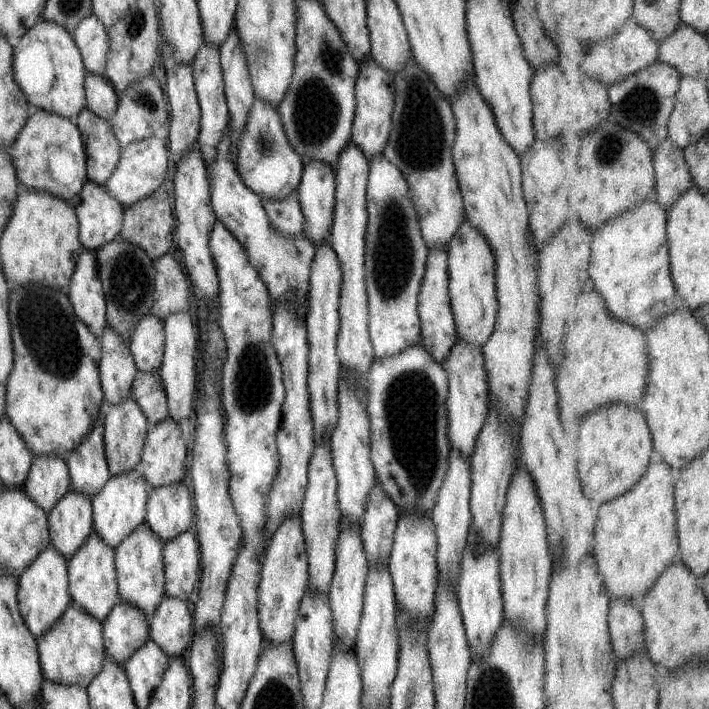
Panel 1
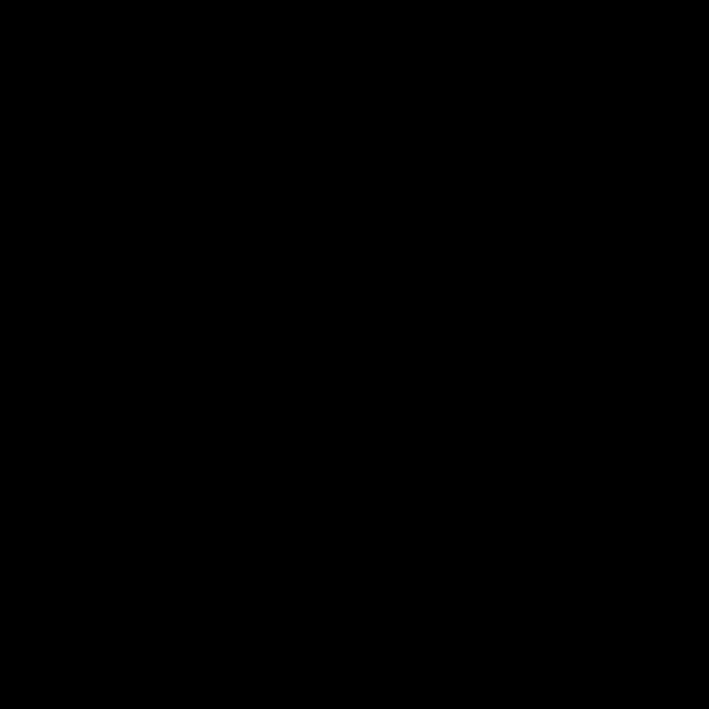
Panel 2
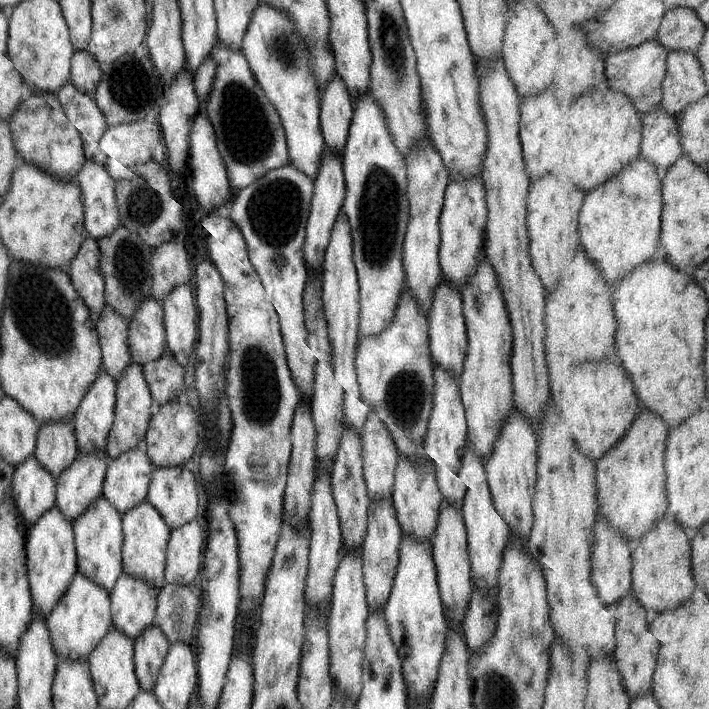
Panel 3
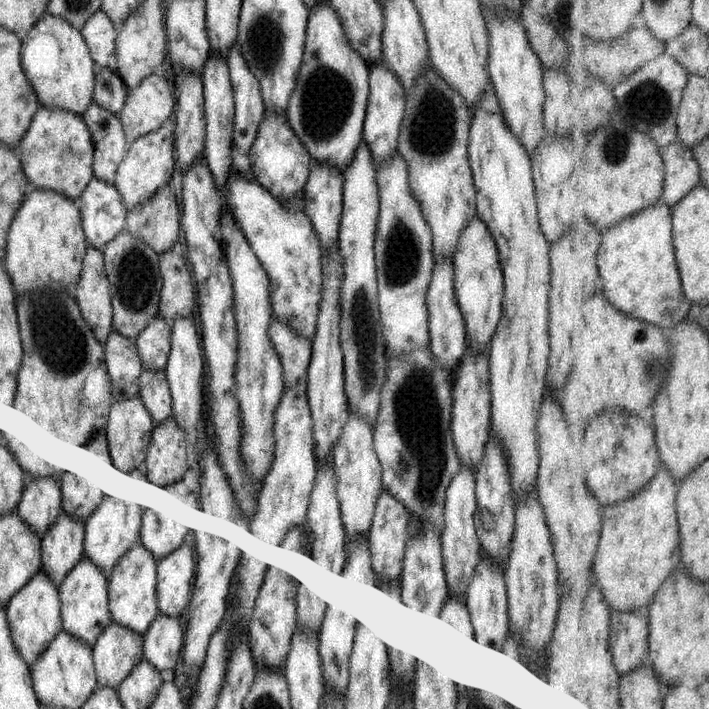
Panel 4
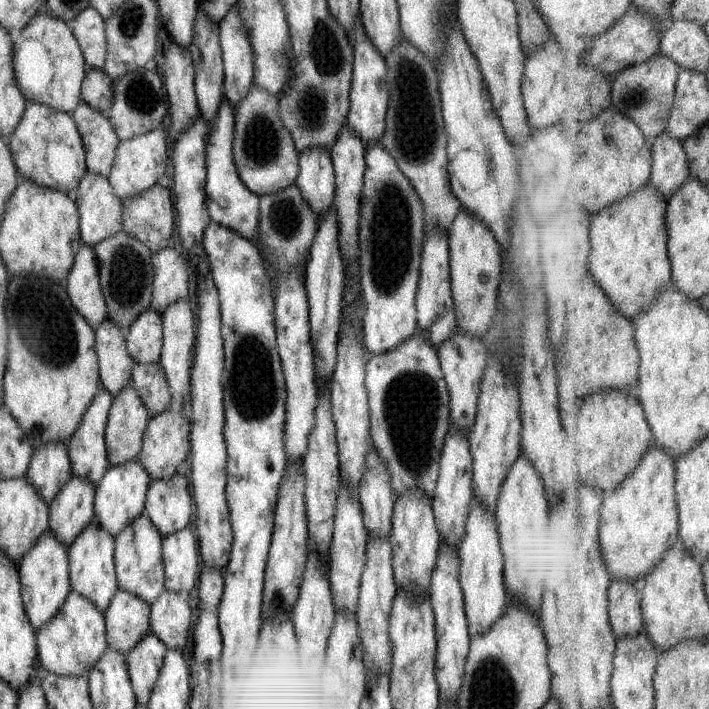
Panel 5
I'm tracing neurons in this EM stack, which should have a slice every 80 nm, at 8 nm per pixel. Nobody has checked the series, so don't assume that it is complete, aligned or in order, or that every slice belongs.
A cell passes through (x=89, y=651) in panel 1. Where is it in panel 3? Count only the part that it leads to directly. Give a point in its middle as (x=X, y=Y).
(x=82, y=618)

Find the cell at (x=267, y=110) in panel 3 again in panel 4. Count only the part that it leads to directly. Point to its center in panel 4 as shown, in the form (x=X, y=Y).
(x=280, y=162)

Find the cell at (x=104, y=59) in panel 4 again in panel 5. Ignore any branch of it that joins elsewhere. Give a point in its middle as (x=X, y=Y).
(x=88, y=28)

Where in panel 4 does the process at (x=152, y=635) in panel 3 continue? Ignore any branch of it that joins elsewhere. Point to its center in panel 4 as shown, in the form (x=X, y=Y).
(x=136, y=693)

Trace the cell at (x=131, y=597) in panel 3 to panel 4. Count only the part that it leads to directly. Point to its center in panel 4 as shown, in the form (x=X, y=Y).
(x=117, y=652)

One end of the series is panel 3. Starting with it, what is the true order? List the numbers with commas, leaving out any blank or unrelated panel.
3, 5, 1, 4

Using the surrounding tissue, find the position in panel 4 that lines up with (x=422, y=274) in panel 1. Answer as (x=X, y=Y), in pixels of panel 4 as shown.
(x=429, y=261)

